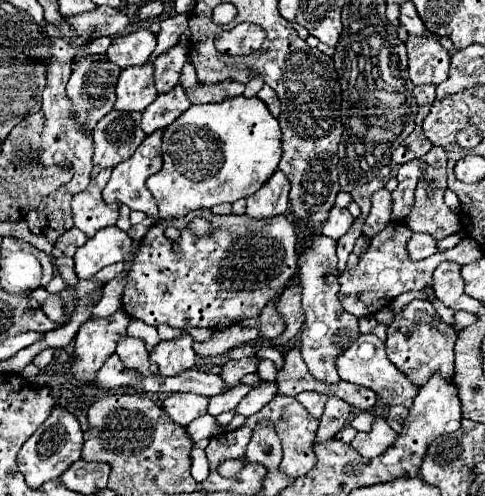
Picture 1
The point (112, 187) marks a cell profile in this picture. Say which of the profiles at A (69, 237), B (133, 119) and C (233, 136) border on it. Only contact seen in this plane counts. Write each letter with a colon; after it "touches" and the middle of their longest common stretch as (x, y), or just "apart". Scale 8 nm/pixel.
A: apart
B: touches (131, 154)
C: touches (156, 173)

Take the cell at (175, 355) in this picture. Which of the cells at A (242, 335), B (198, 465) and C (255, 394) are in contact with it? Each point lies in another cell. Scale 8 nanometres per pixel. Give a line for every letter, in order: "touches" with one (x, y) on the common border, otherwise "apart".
A: touches (193, 350)
B: apart
C: apart

